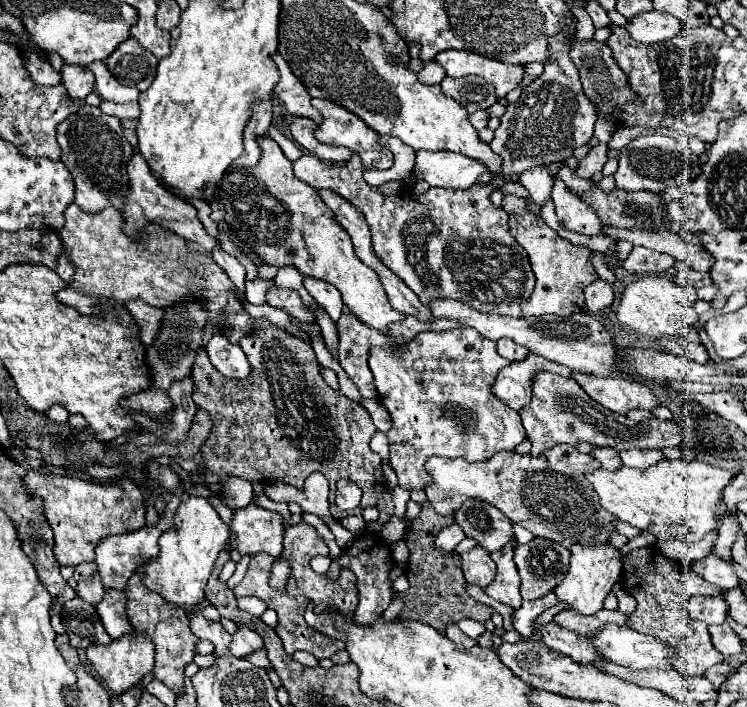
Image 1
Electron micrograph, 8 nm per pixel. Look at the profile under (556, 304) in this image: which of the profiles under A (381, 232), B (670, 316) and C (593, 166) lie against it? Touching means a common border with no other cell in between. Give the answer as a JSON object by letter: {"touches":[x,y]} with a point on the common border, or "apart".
{"A":{"touches":[524,250]},"B":"apart","C":"apart"}

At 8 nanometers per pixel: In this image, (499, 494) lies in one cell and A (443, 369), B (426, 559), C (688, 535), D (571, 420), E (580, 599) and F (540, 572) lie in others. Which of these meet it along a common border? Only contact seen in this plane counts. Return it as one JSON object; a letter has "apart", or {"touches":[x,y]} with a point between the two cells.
{"A":{"touches":[462,460]},"B":{"touches":[436,511]},"C":{"touches":[597,493]},"D":{"touches":[551,448]},"E":{"touches":[589,546]},"F":{"touches":[553,541]}}

